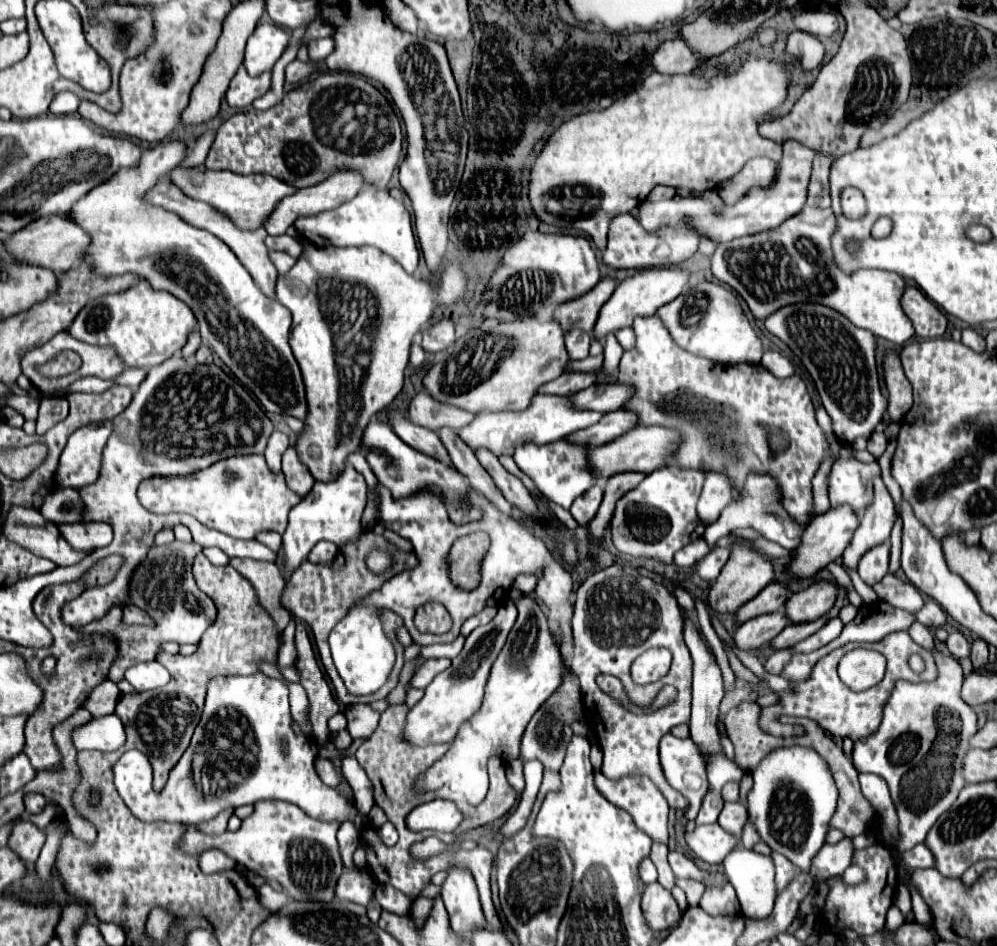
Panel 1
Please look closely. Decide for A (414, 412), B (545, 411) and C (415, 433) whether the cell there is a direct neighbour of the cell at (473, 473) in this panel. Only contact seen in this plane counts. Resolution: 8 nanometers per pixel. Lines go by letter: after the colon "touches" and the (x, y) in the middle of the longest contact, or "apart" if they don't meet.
A: touches (445, 427)
B: touches (463, 442)
C: touches (446, 449)

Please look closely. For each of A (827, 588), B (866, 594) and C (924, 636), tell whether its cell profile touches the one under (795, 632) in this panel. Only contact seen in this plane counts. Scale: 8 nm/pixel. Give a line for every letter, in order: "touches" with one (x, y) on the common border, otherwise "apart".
A: touches (807, 622)
B: apart
C: apart

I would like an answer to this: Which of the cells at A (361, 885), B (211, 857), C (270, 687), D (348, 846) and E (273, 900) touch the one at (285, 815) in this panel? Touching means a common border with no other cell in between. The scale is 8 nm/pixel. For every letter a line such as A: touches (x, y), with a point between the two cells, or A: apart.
A: touches (335, 884)
B: touches (222, 851)
C: touches (299, 808)
D: touches (338, 847)
E: touches (284, 892)

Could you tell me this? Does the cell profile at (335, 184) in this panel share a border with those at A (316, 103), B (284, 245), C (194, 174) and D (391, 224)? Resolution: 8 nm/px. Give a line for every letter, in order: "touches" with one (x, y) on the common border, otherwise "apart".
A: touches (334, 174)
B: touches (276, 235)
C: touches (275, 206)
D: touches (327, 210)

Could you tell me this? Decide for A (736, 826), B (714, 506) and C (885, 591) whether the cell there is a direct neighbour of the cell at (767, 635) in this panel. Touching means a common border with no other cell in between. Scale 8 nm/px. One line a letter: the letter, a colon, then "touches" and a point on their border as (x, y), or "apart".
A: apart
B: apart
C: apart

